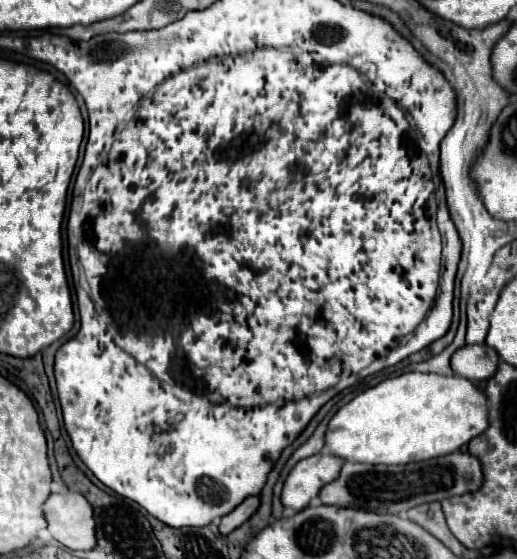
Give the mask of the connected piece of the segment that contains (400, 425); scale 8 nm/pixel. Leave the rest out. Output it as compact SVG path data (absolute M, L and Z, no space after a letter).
M408 372L364 390L342 406L324 436L324 450L344 462L410 464L454 452L486 430L486 396L464 378Z

